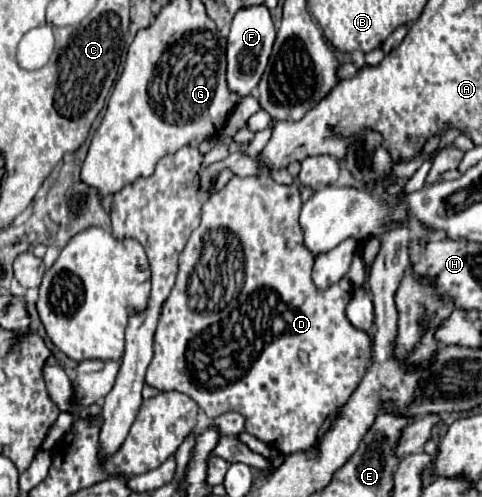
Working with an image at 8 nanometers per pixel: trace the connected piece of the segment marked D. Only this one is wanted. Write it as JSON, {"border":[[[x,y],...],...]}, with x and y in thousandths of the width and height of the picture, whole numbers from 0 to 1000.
{"border":[[[533,350],[517,358],[496,358],[483,354],[467,378],[454,386],[438,390],[434,402],[417,419],[417,451],[400,463],[396,479],[388,483],[384,503],[371,515],[371,547],[363,575],[351,592],[351,600],[338,612],[338,628],[322,664],[317,680],[317,724],[309,732],[309,753],[305,753],[305,773],[322,777],[326,785],[367,785],[376,793],[388,793],[396,805],[409,809],[409,817],[434,837],[446,841],[450,833],[467,829],[496,829],[508,841],[508,865],[550,893],[566,897],[575,909],[587,918],[600,918],[616,905],[633,905],[649,897],[662,861],[670,849],[699,825],[707,821],[728,789],[741,781],[749,761],[757,757],[757,744],[766,736],[770,720],[770,680],[761,668],[741,664],[716,636],[716,620],[728,604],[732,575],[720,559],[707,559],[707,567],[683,575],[683,584],[662,588],[649,567],[645,567],[645,539],[649,539],[649,511],[633,503],[629,479],[624,479],[624,455],[620,455],[620,427],[624,427],[624,394],[620,378],[612,370],[575,370],[566,358],[554,350]]]}

